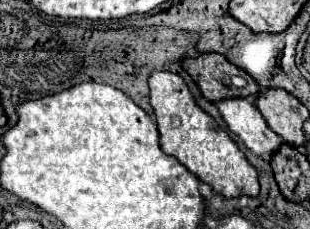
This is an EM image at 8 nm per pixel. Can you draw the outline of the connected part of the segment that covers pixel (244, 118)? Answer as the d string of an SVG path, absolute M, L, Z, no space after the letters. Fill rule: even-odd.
M227 98L215 102L221 118L231 132L257 156L267 156L283 144L283 140L265 124L255 104L247 98Z

